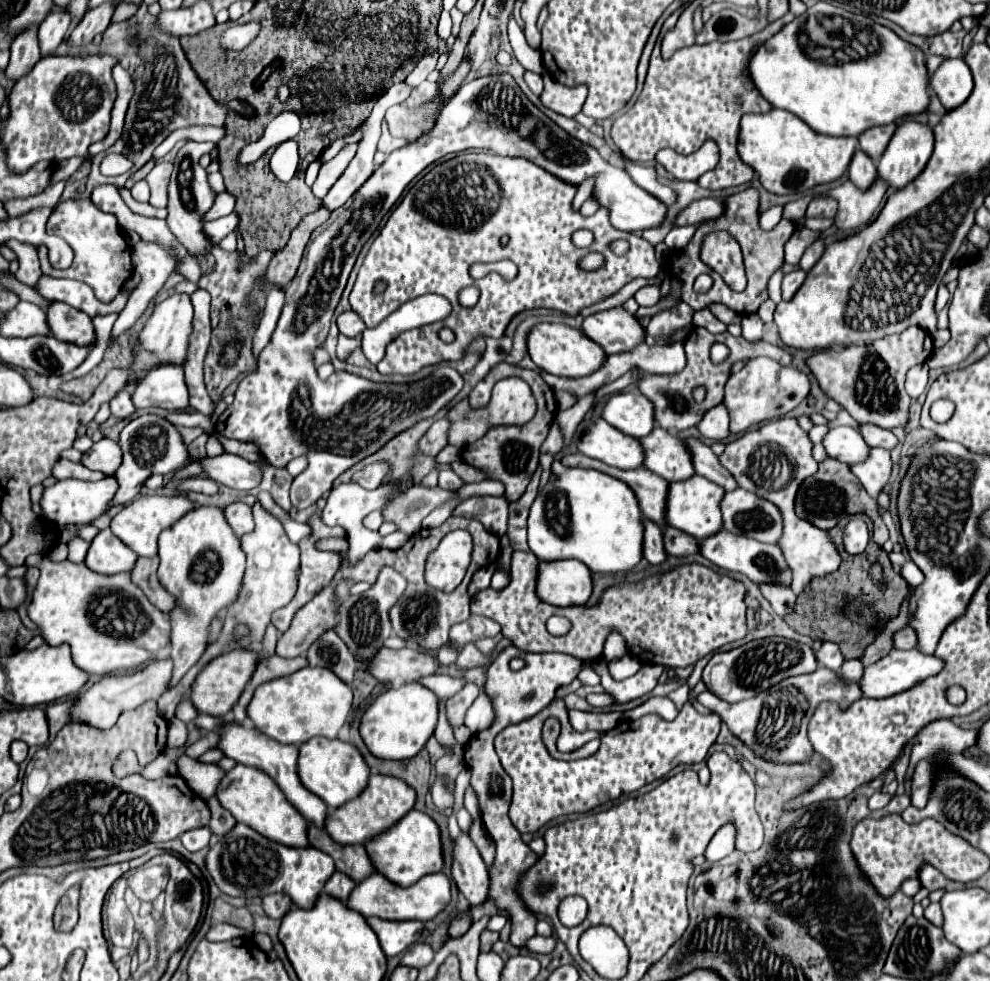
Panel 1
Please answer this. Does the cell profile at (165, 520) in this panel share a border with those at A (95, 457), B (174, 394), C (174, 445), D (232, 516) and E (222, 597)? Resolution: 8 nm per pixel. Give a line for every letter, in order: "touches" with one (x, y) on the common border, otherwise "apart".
A: apart
B: apart
C: touches (133, 500)
D: apart
E: touches (171, 526)

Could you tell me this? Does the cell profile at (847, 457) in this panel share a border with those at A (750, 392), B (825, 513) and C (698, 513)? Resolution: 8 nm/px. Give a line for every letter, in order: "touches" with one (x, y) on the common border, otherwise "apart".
A: apart
B: touches (840, 461)
C: apart

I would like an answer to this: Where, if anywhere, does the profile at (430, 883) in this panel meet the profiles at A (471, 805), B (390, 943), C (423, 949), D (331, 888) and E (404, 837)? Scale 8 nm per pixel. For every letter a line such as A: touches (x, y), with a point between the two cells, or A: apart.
A: apart
B: touches (394, 920)
C: apart
D: touches (350, 893)
E: touches (408, 885)

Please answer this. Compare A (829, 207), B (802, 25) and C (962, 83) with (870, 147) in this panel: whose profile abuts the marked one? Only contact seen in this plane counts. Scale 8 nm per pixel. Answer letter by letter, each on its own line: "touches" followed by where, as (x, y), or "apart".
A: apart
B: touches (878, 126)
C: apart

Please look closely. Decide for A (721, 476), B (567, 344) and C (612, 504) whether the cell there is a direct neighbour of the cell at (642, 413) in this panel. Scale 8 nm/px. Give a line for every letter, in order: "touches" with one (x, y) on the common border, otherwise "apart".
A: apart
B: apart
C: apart

